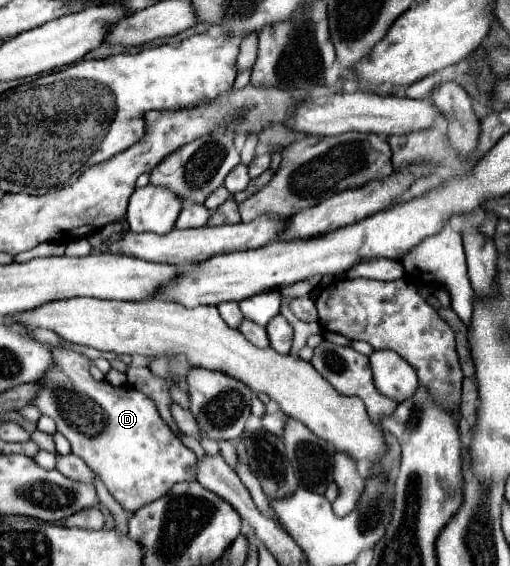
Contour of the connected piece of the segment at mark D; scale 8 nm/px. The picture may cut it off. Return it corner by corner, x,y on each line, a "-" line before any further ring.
57,346
53,350
55,364
47,370
47,374
39,380
41,392
33,400
33,404
57,422
57,432
63,434
73,454
83,458
87,466
101,478
111,496
127,510
135,512
141,506
165,496
179,482
197,480
197,456
183,446
183,442
169,430
169,426
159,418
155,402
135,388
125,386
115,387
103,382
97,382
89,374
89,362
85,356

